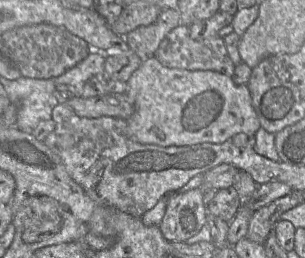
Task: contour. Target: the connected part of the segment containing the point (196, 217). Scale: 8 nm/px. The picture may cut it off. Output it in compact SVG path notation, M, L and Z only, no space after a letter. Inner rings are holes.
M201 188L174 192L166 197L166 211L158 225L169 242L185 242L207 223Z

